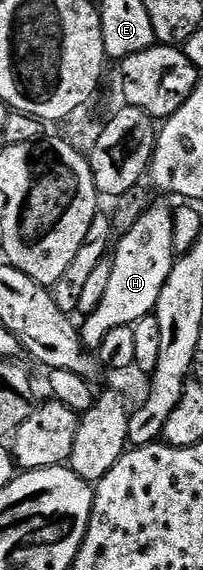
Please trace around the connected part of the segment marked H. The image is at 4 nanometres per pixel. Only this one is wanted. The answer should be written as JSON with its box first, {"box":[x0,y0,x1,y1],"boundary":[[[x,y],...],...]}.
{"box":[79,207,175,350],"boundary":[[[168,207],[149,208],[130,226],[129,233],[121,241],[116,241],[111,256],[113,269],[107,282],[107,294],[103,294],[103,302],[99,302],[97,309],[84,317],[85,325],[82,323],[79,328],[81,342],[86,348],[96,350],[100,348],[103,338],[111,334],[111,330],[135,325],[144,316],[154,315],[159,294],[173,269],[175,253],[171,242],[172,229],[173,214]]]}

